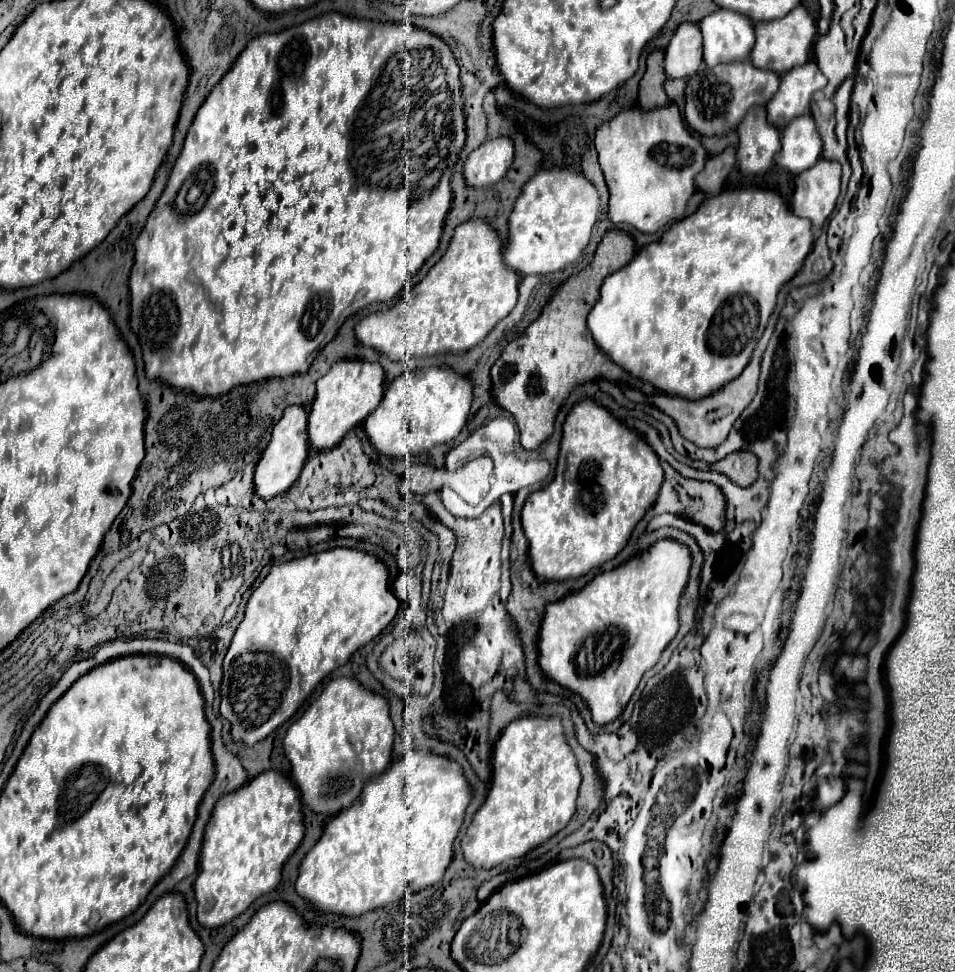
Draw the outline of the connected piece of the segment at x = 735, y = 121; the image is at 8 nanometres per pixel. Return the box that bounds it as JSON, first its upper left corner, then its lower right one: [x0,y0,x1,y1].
[685,62,779,136]

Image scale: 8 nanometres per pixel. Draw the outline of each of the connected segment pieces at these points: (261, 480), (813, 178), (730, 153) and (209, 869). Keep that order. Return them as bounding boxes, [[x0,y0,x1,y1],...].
[[255,406,309,500],[791,158,839,226],[695,146,737,196],[195,772,305,928]]

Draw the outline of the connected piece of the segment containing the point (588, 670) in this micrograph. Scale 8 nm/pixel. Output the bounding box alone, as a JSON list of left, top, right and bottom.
[539,538,689,724]

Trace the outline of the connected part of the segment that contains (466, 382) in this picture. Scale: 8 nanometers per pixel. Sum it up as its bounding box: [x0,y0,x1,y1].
[365,366,471,458]

